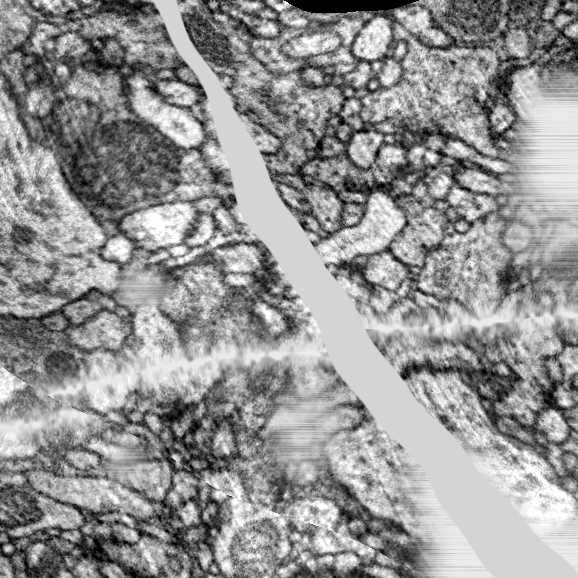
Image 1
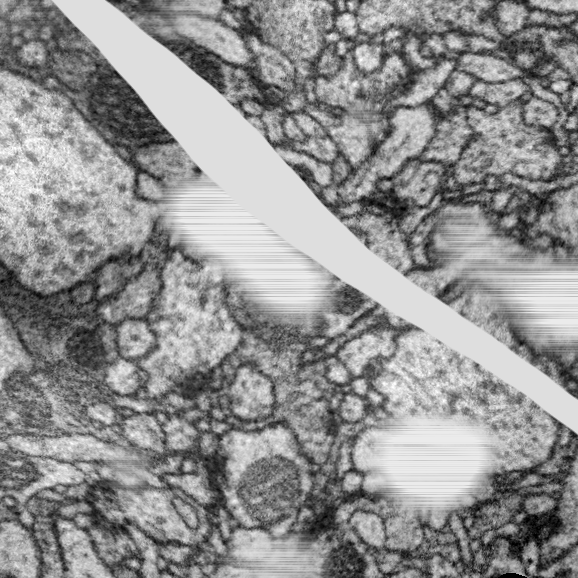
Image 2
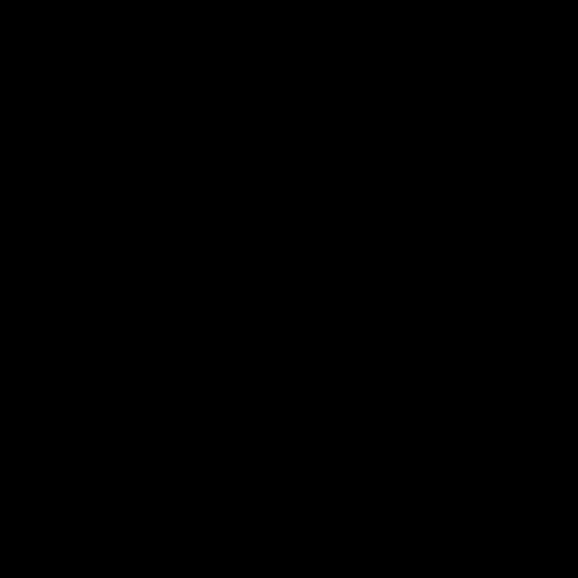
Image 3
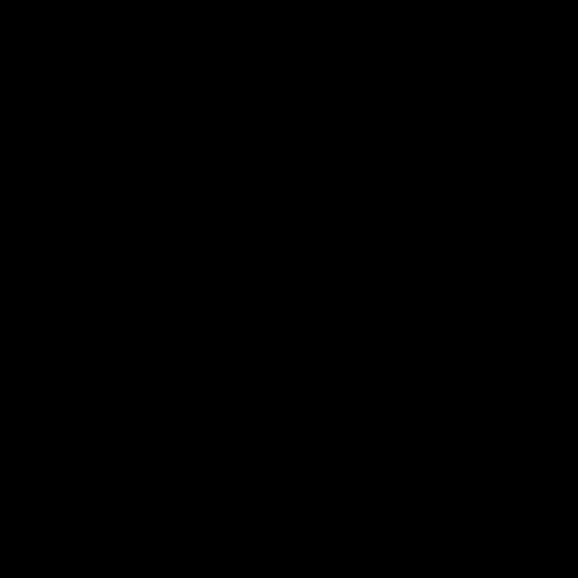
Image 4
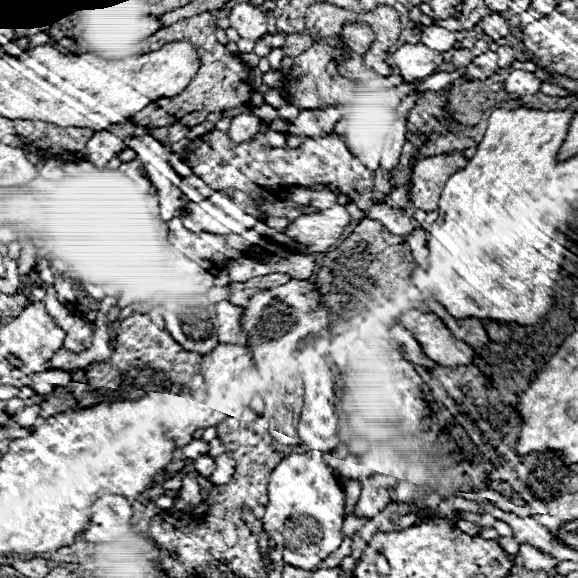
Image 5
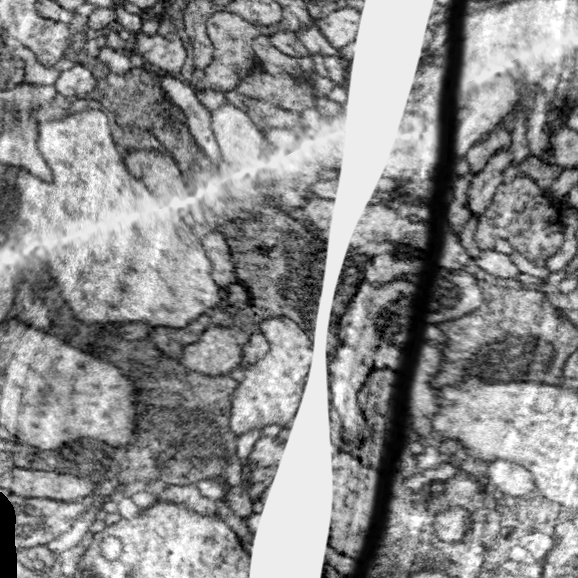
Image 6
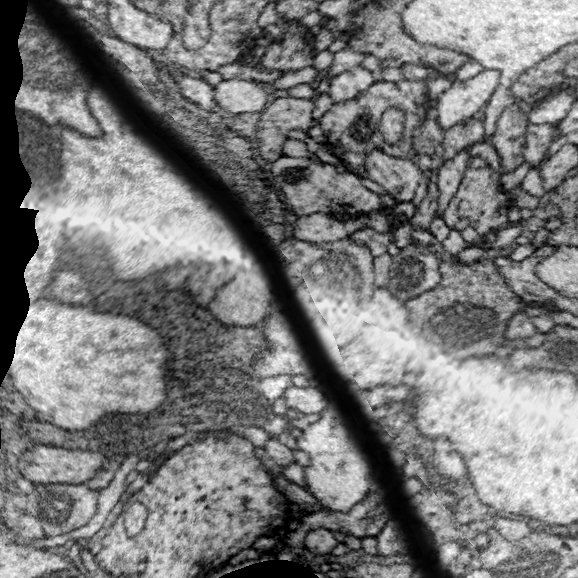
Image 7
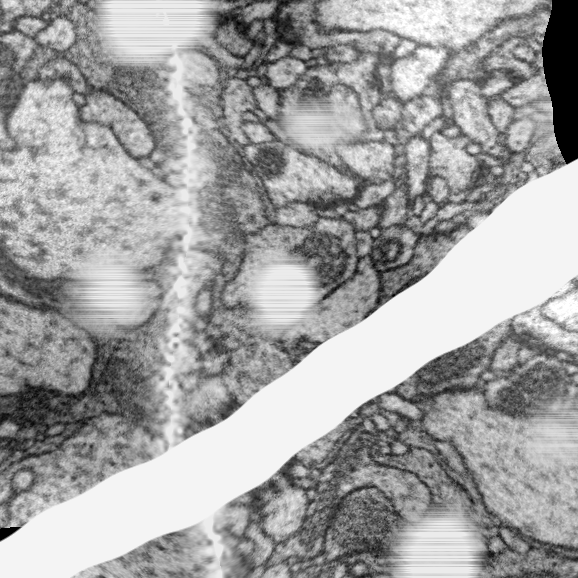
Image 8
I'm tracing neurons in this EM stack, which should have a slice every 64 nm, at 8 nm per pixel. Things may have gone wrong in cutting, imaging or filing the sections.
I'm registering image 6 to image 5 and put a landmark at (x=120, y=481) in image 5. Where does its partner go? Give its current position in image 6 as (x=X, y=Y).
(x=497, y=449)

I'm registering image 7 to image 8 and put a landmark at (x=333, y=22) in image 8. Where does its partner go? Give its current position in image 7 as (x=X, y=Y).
(x=400, y=37)

